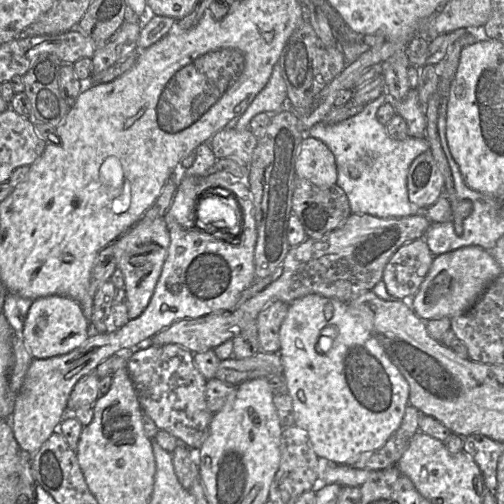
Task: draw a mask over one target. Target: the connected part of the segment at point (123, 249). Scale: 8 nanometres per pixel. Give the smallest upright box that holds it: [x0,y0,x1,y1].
[115,217,170,319]

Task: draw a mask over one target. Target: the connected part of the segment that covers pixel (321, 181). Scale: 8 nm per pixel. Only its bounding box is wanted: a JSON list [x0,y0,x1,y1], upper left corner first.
[295,135,337,188]

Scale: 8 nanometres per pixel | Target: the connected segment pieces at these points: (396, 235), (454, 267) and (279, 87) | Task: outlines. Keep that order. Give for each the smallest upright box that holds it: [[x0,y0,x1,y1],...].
[[134,213,431,354],[411,246,502,321],[232,62,288,130]]

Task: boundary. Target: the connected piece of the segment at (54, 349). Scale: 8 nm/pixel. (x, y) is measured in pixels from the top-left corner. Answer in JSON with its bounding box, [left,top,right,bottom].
[22,295,91,359]

